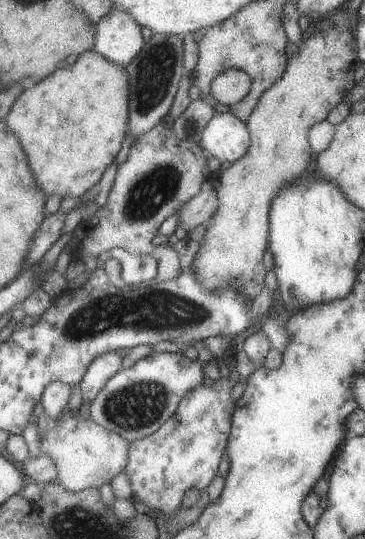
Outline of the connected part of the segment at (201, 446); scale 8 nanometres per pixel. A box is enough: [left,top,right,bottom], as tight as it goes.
[124,375,236,517]

